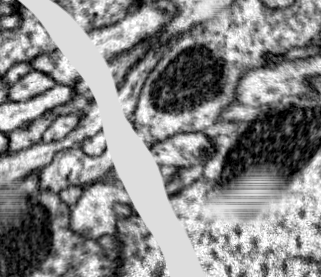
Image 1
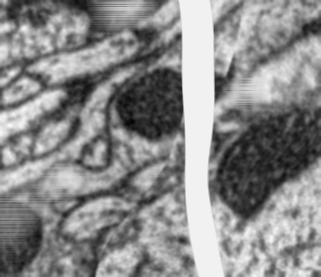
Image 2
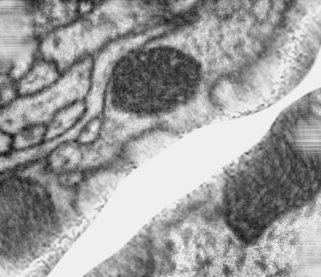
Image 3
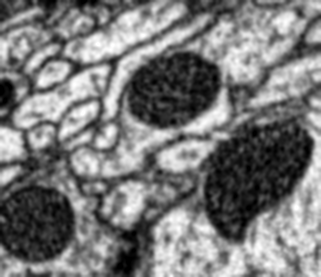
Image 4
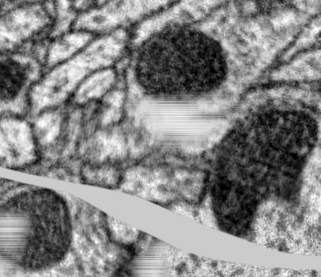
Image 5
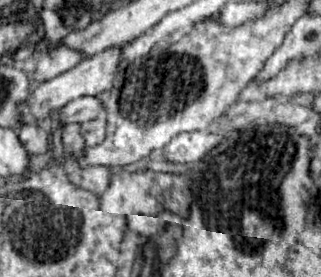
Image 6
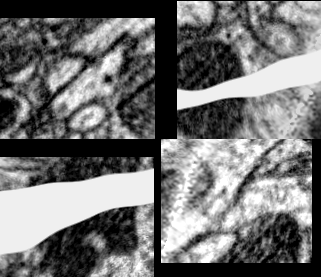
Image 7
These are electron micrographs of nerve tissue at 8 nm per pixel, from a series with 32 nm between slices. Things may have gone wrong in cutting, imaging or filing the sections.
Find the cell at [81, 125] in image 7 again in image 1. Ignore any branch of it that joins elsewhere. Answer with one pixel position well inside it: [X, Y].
[64, 125]

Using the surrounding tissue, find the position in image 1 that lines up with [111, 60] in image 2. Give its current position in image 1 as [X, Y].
[150, 30]

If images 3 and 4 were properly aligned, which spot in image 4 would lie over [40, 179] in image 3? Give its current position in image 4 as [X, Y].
[60, 189]

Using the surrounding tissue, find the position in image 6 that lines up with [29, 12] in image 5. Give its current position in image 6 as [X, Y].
[16, 25]

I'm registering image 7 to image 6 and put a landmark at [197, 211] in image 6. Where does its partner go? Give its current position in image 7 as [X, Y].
[50, 254]

